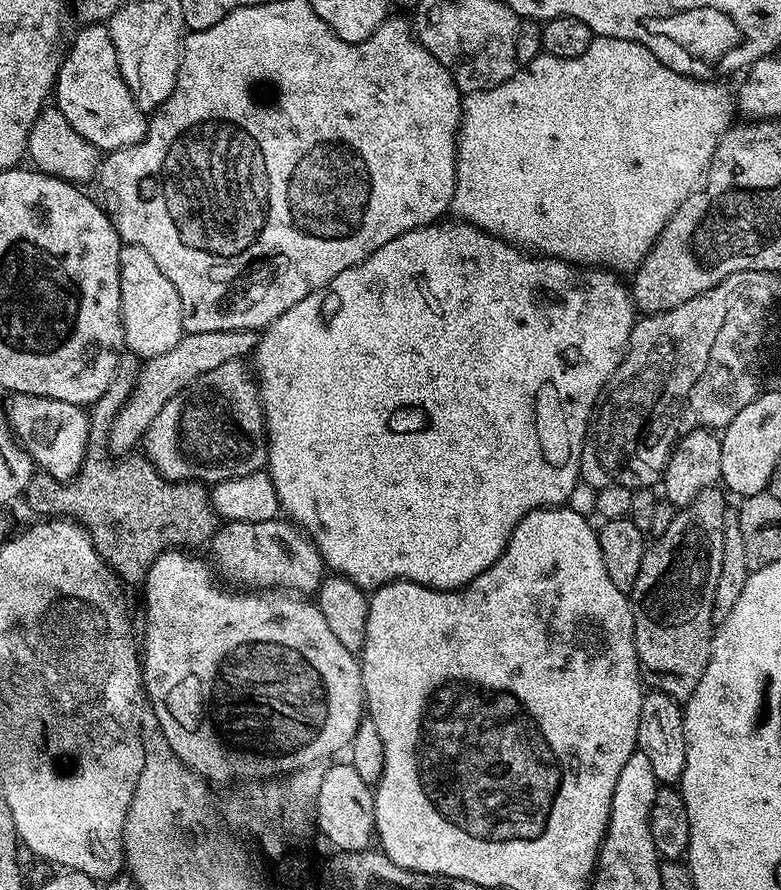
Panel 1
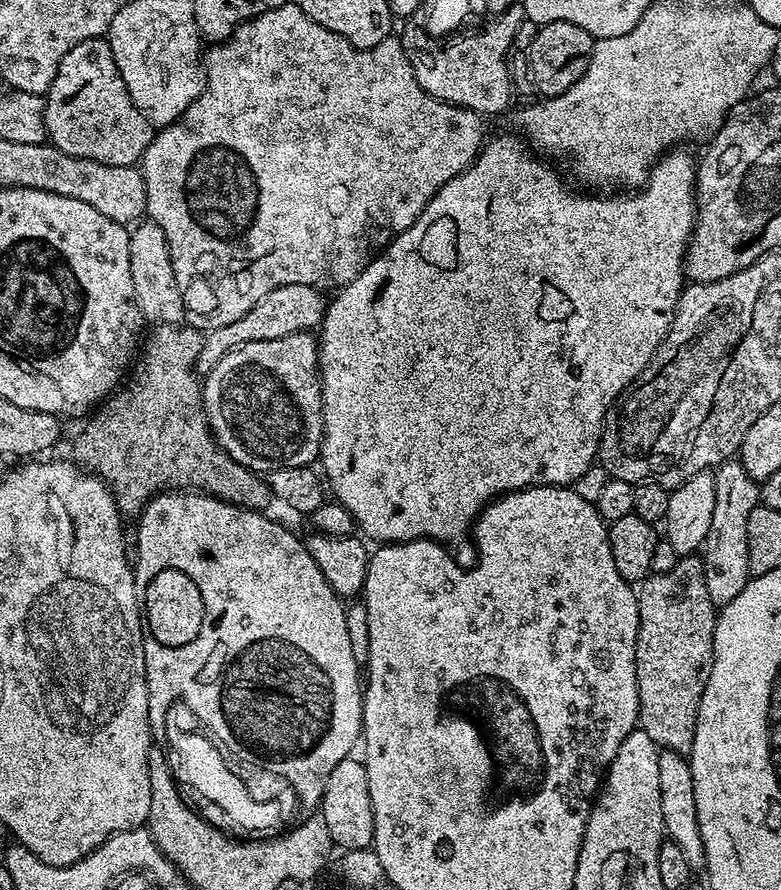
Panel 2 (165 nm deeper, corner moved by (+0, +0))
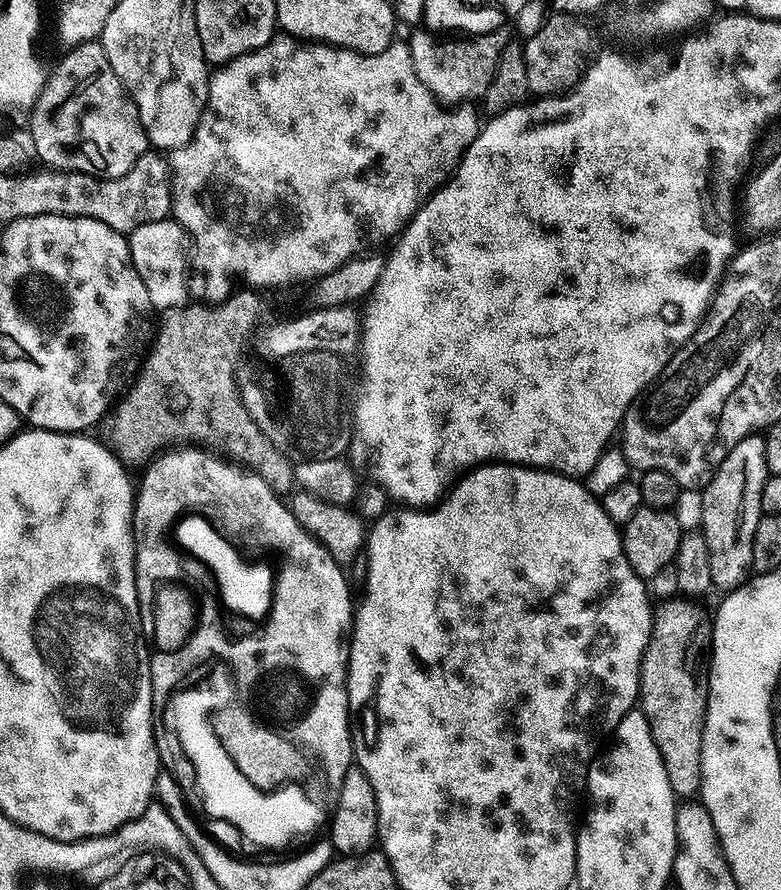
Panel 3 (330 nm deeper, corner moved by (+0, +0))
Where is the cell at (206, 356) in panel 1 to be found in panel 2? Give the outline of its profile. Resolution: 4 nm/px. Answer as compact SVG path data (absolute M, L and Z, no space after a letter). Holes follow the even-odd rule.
M283 284L278 290L270 290L266 298L262 298L238 322L230 322L230 326L211 329L204 336L204 345L196 359L196 372L206 374L230 354L238 346L246 342L270 342L274 338L286 338L290 334L312 332L319 329L324 320L324 311L328 308L325 293L315 284Z

